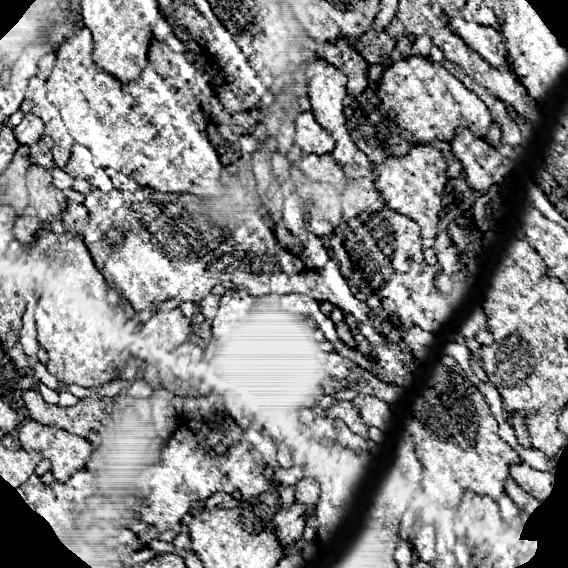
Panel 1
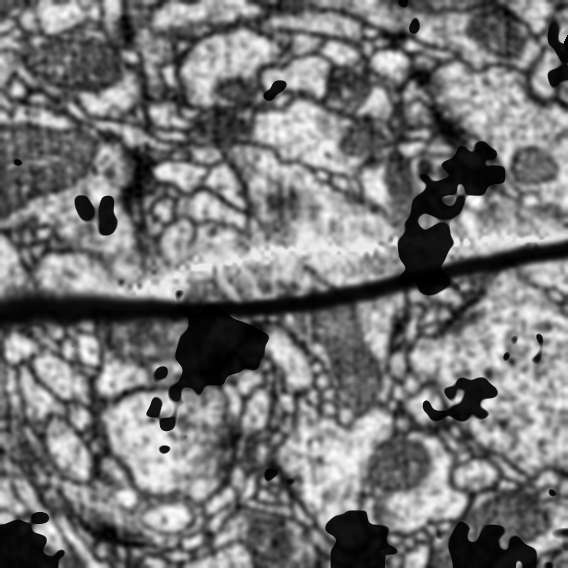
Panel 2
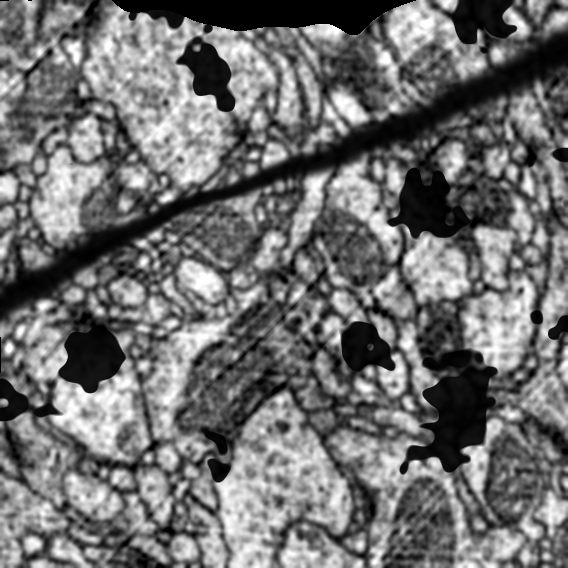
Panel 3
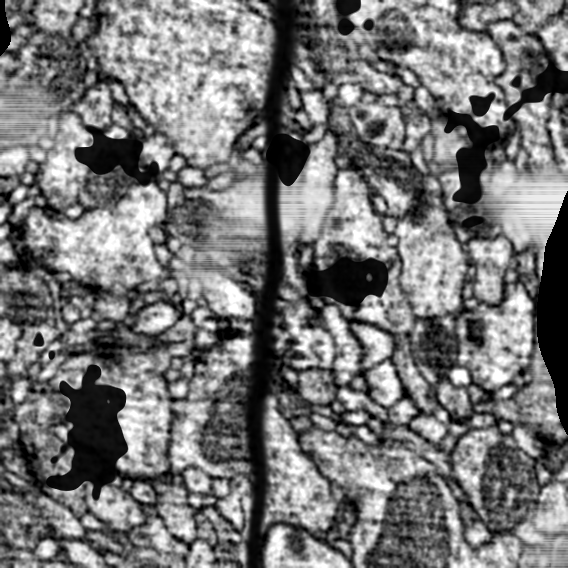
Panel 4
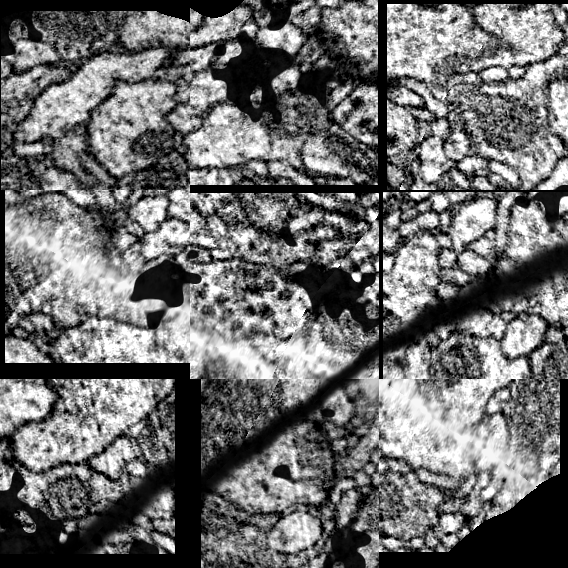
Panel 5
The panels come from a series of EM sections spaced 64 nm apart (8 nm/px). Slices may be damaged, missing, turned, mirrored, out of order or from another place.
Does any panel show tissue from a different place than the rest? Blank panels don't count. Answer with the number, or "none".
none

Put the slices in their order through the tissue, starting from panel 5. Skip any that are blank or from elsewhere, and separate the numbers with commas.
5, 2, 4, 3, 1

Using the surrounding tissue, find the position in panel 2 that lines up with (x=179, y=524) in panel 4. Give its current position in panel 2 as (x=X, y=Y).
(x=49, y=370)

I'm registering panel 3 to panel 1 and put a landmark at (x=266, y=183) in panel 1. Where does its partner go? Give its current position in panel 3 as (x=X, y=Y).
(x=324, y=372)

